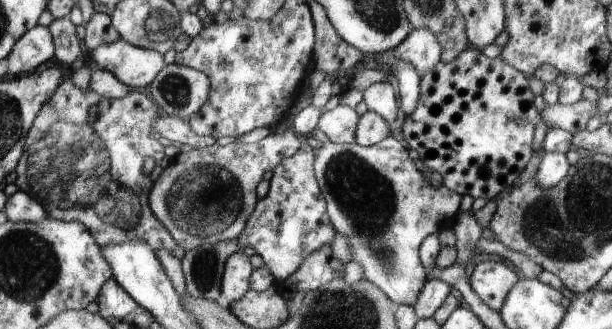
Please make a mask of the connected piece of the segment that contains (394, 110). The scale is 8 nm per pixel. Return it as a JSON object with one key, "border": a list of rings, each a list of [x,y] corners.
{"border":[[[378,82],[363,91],[363,100],[369,110],[386,118],[389,124],[394,125],[398,119],[398,95],[389,82]]]}

